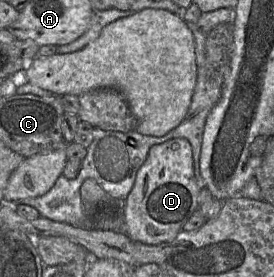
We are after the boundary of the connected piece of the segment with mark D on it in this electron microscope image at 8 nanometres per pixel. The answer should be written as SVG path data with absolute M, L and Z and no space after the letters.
M175 138L153 145L122 204L124 233L131 240L147 245L173 241L198 209L200 191L194 175L192 147L187 139Z

